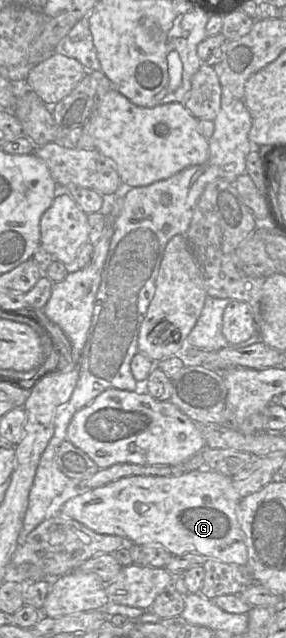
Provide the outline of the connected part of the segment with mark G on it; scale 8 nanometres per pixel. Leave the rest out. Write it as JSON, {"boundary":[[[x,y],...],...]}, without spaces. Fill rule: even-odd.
{"boundary":[[[208,468],[187,471],[173,476],[127,476],[106,485],[96,487],[66,501],[60,513],[70,517],[96,533],[106,535],[118,535],[126,538],[129,542],[138,545],[161,545],[172,555],[180,555],[188,552],[197,553],[207,558],[213,558],[225,563],[247,564],[247,548],[243,541],[243,532],[237,519],[237,506],[241,497],[232,485],[231,477],[225,476]]]}

